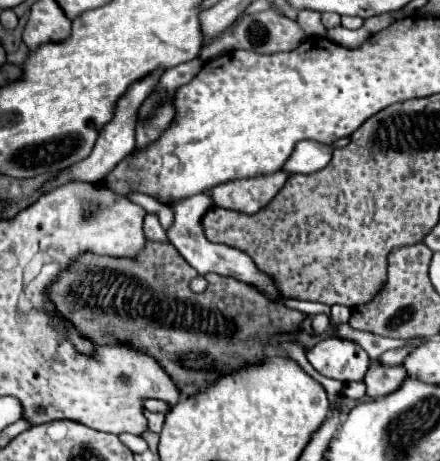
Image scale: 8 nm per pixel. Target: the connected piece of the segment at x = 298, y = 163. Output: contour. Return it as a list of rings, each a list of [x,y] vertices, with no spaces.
[[[349,138],[335,140],[333,144],[321,144],[321,142],[315,142],[315,140],[301,140],[301,142],[297,142],[291,156],[287,158],[287,162],[283,166],[283,172],[287,172],[287,174],[319,172],[331,162],[333,152],[337,148],[347,146],[347,142],[349,142]]]

